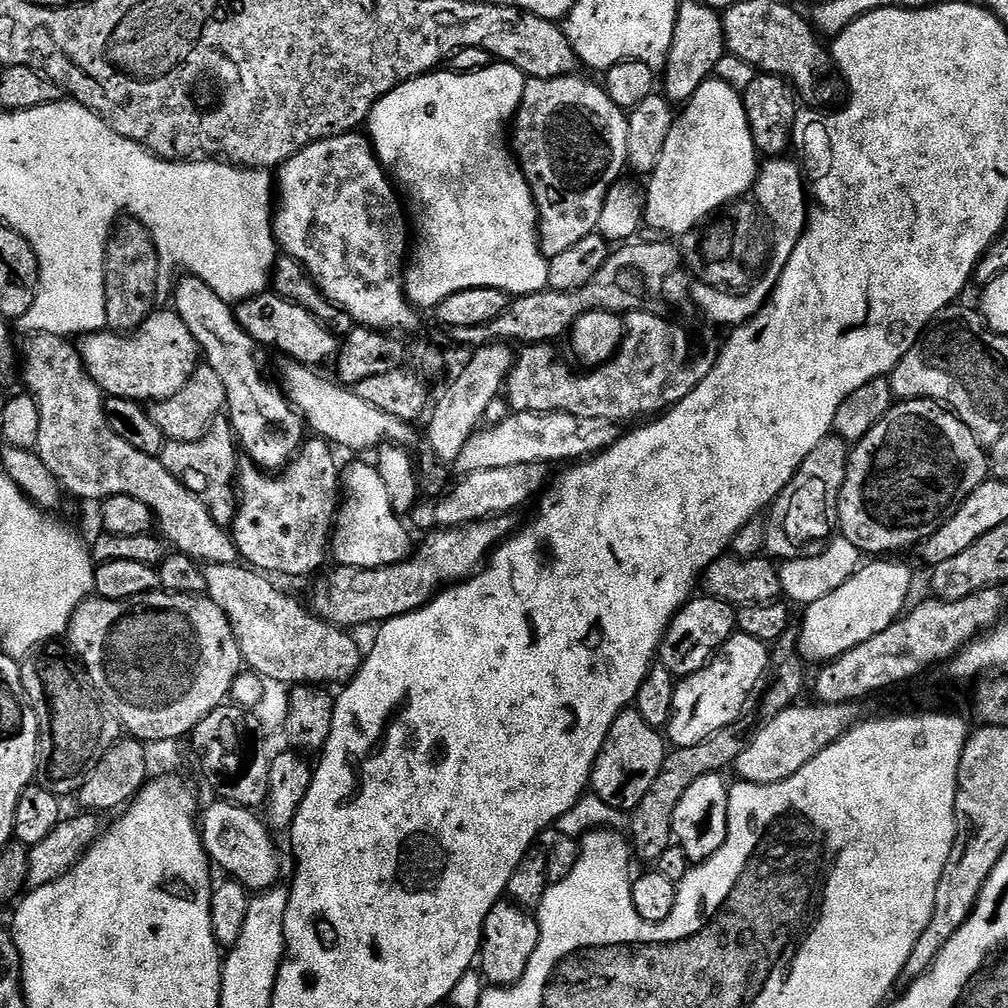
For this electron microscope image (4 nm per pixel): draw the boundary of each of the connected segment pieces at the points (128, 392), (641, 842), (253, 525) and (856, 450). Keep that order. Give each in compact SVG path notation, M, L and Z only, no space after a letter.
M153 310L134 334L105 330L79 337L81 361L105 397L155 402L170 398L190 382L202 360L198 342L176 312L160 311Z
M755 706L749 707L745 711L742 719L730 726L722 726L722 730L714 730L710 738L702 738L694 746L682 746L681 748L672 748L667 753L662 762L662 770L658 778L650 785L650 790L646 790L646 795L642 802L630 814L630 848L640 860L650 860L656 862L663 851L674 844L672 838L672 815L674 806L678 806L678 798L686 794L686 786L690 782L698 782L706 774L715 772L723 773L724 768L731 769L735 765L738 754L746 750L752 741L754 729L761 723L762 715Z
M309 439L292 463L279 474L265 474L247 458L239 461L238 507L230 535L236 544L239 559L245 565L264 574L277 572L280 576L308 576L311 572L319 573L325 567L324 552L326 556L330 548L338 501L342 496L342 468L340 464L336 465L336 456L332 452L335 452L333 445L328 441Z
M901 400L893 403L892 409L880 419L878 426L874 426L874 430L870 430L870 434L866 434L866 438L859 440L849 451L846 478L842 482L842 490L838 498L838 510L836 511L839 535L845 540L854 542L854 546L861 554L868 554L868 552L876 552L872 554L896 554L899 548L908 548L911 544L919 546L925 540L930 539L959 510L964 499L979 484L983 484L985 480L989 479L989 476L989 453L976 441L976 436L970 430L970 426L966 426L966 422L962 422L953 412L948 411L945 405L938 404L934 400Z

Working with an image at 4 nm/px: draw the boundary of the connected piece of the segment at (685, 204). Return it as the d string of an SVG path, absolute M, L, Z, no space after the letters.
M719 78L702 82L672 121L666 146L662 146L662 158L658 158L658 166L647 177L648 201L644 204L636 185L617 181L608 191L597 233L610 244L627 243L635 237L645 216L656 231L653 233L669 232L683 237L709 216L739 201L743 192L751 193L758 171L758 153L743 100L734 86Z

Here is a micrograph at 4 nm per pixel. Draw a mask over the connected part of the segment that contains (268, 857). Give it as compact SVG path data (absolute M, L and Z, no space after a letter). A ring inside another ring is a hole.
M215 802L203 809L198 820L200 836L204 840L204 851L217 869L228 872L231 879L243 884L249 893L259 894L277 887L280 876L280 856L276 853L273 833L266 827L265 821L256 817L251 808L237 804ZM217 864L217 865L216 865Z

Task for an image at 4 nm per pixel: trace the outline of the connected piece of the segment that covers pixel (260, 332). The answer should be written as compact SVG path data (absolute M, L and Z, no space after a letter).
M265 290L259 296L241 300L235 305L236 320L246 330L261 349L277 348L281 357L297 360L299 364L321 366L333 359L339 352L341 341L330 330L326 330L308 310Z

